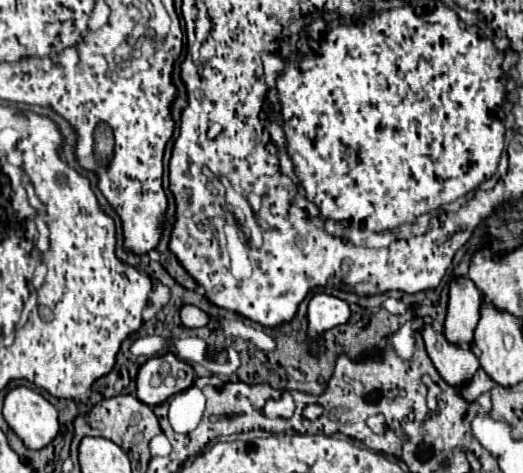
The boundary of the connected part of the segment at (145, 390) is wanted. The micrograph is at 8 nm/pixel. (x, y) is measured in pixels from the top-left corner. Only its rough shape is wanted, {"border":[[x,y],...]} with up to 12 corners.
{"border":[[175,353],[151,357],[137,375],[149,407],[195,383]]}

